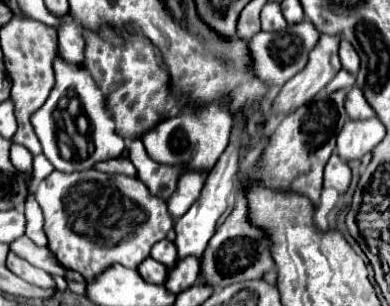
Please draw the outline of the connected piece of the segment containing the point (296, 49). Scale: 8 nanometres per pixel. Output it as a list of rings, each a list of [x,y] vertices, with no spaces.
[[[309,20],[299,22],[299,24],[289,24],[281,32],[259,32],[259,34],[255,34],[255,38],[251,38],[251,42],[249,42],[249,50],[251,50],[251,58],[253,58],[251,68],[253,68],[255,76],[259,76],[263,82],[269,82],[270,99],[277,96],[281,86],[291,76],[295,76],[299,70],[305,68],[307,54],[317,44],[317,40],[319,40],[319,32],[315,30],[315,26]]]

